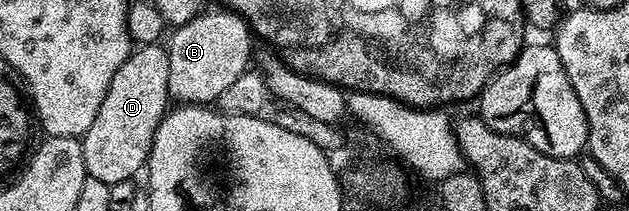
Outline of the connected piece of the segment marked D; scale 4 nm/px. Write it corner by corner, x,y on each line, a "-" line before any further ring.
161,43
135,47
131,51
130,57
124,62
124,66
120,66
120,70
116,70
116,74
108,86
108,94
96,114
96,122
92,122
92,126
88,126
85,136
81,137
87,177
108,185
134,180
137,172
139,171
139,175
147,167
154,135
162,117
166,115
170,103
167,49

